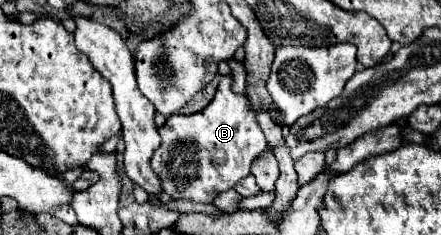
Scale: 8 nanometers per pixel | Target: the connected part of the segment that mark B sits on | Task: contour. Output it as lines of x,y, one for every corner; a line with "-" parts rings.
229,76
221,78
217,94
205,110
195,112
195,114
187,114
187,116
173,114
159,128
163,142
157,148
157,152
153,154
153,170
159,174
163,190
167,194
171,194
173,198
187,198
193,202
211,204
219,192
231,190
237,180
245,178
249,174
251,162
265,150
267,142
265,142
265,136
263,136
263,132
255,120
255,114
249,110
247,96
245,94
233,94
231,82
233,82
233,78
229,78

